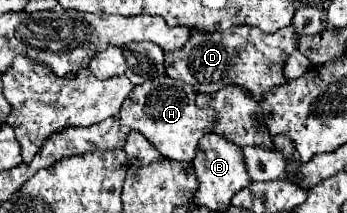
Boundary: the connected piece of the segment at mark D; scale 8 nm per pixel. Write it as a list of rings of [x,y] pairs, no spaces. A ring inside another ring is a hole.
[[[235,26],[223,32],[201,32],[191,34],[187,46],[167,54],[167,74],[171,78],[183,80],[195,88],[195,92],[211,94],[227,84],[241,86],[247,90],[255,102],[263,102],[265,94],[281,86],[285,80],[285,62],[299,48],[299,36],[293,26],[281,28],[275,34],[265,34],[253,26]]]

